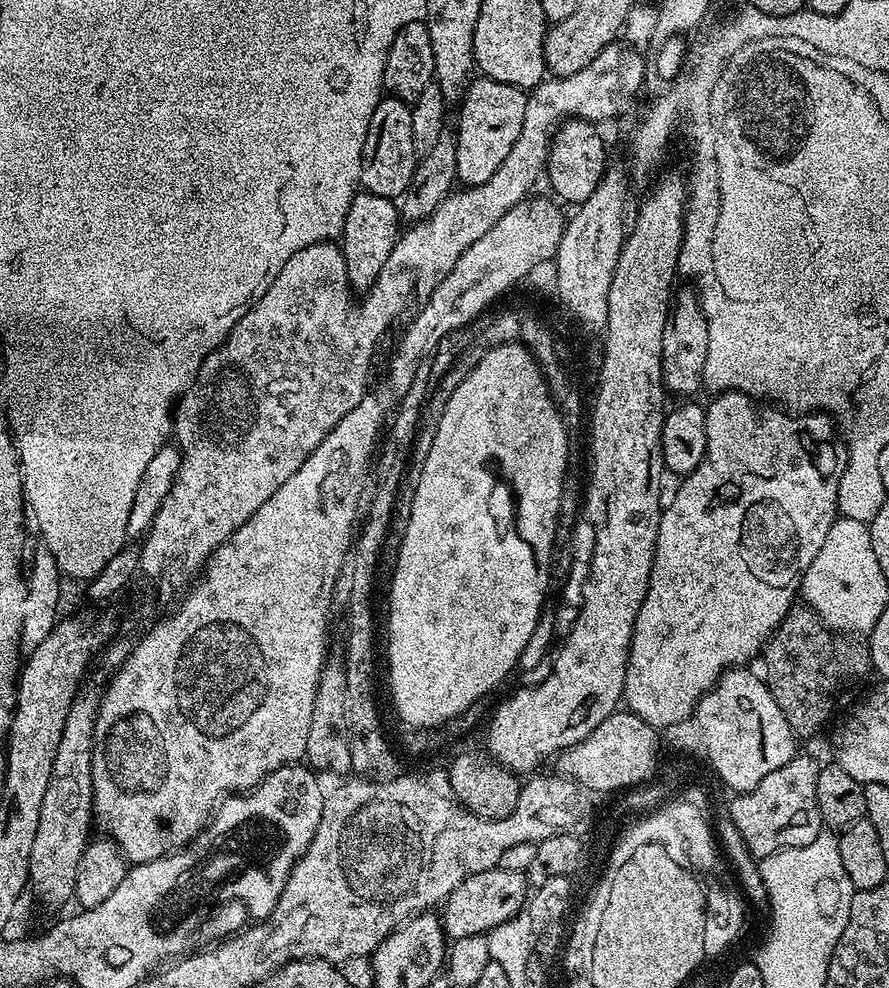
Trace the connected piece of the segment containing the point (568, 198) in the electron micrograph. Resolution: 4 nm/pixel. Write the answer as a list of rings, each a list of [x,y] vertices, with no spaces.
[[[565,119],[557,127],[552,144],[548,147],[546,180],[548,176],[553,190],[557,192],[555,195],[565,205],[582,205],[590,198],[590,194],[594,193],[598,182],[604,177],[604,169],[609,163],[608,152],[604,149],[604,136],[596,128],[599,127],[590,120]]]

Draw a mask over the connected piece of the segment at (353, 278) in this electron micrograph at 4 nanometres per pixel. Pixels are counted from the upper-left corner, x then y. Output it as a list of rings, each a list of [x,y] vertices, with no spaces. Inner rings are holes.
[[[357,191],[355,198],[350,202],[350,210],[346,210],[342,233],[346,274],[353,289],[367,290],[376,285],[376,279],[378,274],[382,274],[386,258],[390,258],[390,250],[394,250],[397,240],[400,239],[401,224],[400,209],[393,201],[373,192]]]

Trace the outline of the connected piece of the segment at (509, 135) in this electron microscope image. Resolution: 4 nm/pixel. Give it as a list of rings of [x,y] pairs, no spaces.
[[[487,78],[473,79],[468,91],[464,93],[459,105],[460,124],[455,129],[457,142],[456,179],[461,185],[485,184],[498,166],[506,162],[506,154],[510,154],[510,146],[518,142],[518,134],[522,131],[522,122],[526,118],[525,89],[515,88],[506,82],[498,82]]]

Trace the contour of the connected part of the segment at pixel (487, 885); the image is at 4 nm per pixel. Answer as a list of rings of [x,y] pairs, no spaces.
[[[499,866],[482,870],[482,874],[470,874],[443,901],[442,923],[449,941],[469,938],[471,935],[485,935],[494,926],[510,922],[510,918],[521,915],[530,899],[530,881],[523,872],[506,870]]]

